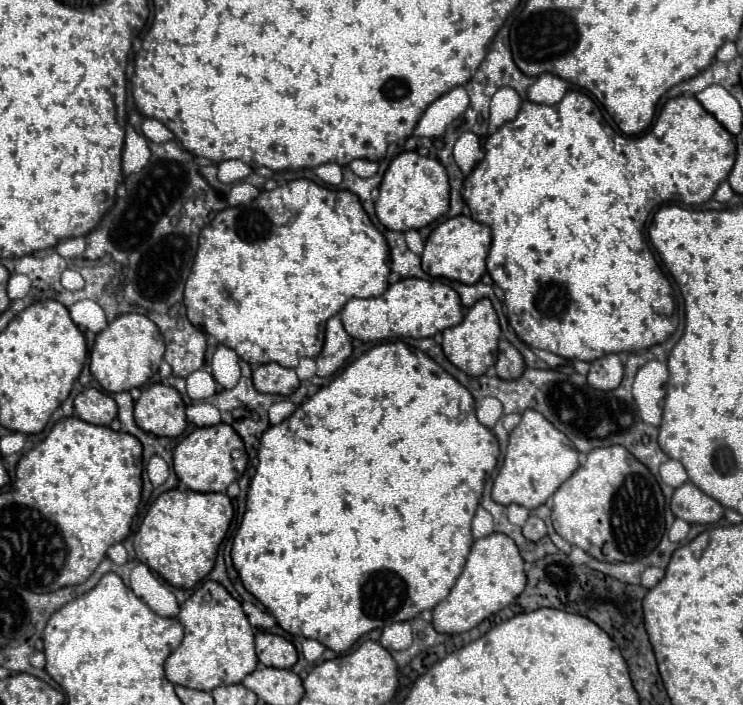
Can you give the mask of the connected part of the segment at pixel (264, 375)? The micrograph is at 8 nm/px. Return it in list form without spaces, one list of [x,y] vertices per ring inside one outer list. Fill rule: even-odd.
[[[266,363],[266,365],[254,367],[252,379],[254,379],[254,385],[260,393],[292,395],[300,385],[296,371],[282,367],[278,363]]]

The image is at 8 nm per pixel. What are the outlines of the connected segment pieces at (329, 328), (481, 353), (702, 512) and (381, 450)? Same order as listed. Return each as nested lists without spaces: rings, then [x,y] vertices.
[[[330,317],[326,323],[324,349],[316,357],[318,375],[330,377],[346,365],[346,359],[352,355],[352,339],[342,327],[338,317]]]
[[[480,299],[474,307],[470,307],[464,321],[456,327],[450,327],[444,331],[442,349],[450,363],[454,363],[458,369],[462,369],[466,375],[484,375],[494,363],[498,353],[498,337],[500,337],[500,325],[496,311],[490,303],[490,299]]]
[[[690,481],[674,491],[670,509],[672,509],[674,517],[684,519],[688,523],[700,523],[700,525],[720,521],[724,515],[724,507],[718,501],[714,501],[712,497],[708,497],[706,493],[702,493]]]
[[[394,341],[394,343],[382,343],[382,345],[376,345],[372,347],[370,351],[366,351],[362,357],[358,357],[356,361],[352,361],[340,375],[336,375],[332,379],[332,383],[328,387],[322,387],[318,393],[314,393],[312,397],[308,397],[294,413],[292,417],[288,417],[286,421],[282,421],[280,425],[272,425],[264,431],[262,439],[260,439],[260,447],[258,447],[258,465],[256,467],[256,475],[250,483],[249,491],[246,501],[246,513],[242,517],[242,523],[240,523],[240,529],[234,537],[234,545],[232,545],[232,561],[234,561],[234,569],[238,571],[244,587],[266,607],[266,611],[270,615],[276,617],[278,625],[290,633],[290,635],[296,635],[296,637],[308,637],[308,639],[316,639],[320,641],[322,645],[326,645],[328,649],[336,651],[336,653],[342,653],[342,651],[348,651],[362,635],[370,633],[372,629],[382,629],[390,623],[398,623],[398,621],[408,621],[408,619],[414,619],[418,613],[422,613],[424,609],[434,609],[444,597],[448,597],[450,589],[454,587],[456,579],[460,577],[462,569],[464,569],[464,563],[466,563],[466,557],[470,553],[470,547],[474,543],[472,539],[472,531],[470,531],[470,523],[472,523],[472,517],[476,513],[476,507],[480,503],[484,484],[490,473],[494,471],[496,463],[498,463],[498,455],[500,455],[500,449],[498,449],[498,441],[494,437],[494,433],[490,429],[486,429],[484,425],[478,423],[476,419],[476,413],[474,413],[474,397],[470,395],[470,391],[466,387],[462,387],[452,375],[448,375],[440,365],[436,365],[428,355],[424,355],[420,349],[410,349],[408,345],[404,345],[402,341]]]

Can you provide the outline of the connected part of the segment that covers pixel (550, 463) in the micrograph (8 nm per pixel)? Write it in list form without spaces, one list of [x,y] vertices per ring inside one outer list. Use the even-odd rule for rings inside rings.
[[[528,409],[522,421],[509,435],[504,463],[494,479],[492,499],[500,505],[522,505],[526,509],[540,507],[574,471],[578,469],[578,451],[542,413]]]

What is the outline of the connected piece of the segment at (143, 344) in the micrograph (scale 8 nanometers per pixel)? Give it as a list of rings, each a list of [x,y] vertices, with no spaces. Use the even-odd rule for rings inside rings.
[[[126,313],[116,317],[104,331],[96,335],[94,349],[90,353],[90,371],[106,391],[130,391],[142,387],[160,367],[164,357],[164,339],[148,317],[138,313]]]

